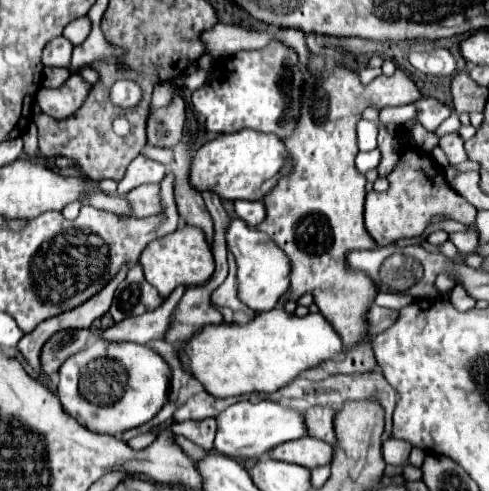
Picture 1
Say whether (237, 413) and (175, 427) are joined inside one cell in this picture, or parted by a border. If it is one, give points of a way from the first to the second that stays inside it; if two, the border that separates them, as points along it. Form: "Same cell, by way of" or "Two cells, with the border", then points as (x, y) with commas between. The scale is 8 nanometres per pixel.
Two cells, with the border (214, 450), (214, 440), (217, 432), (216, 417)

